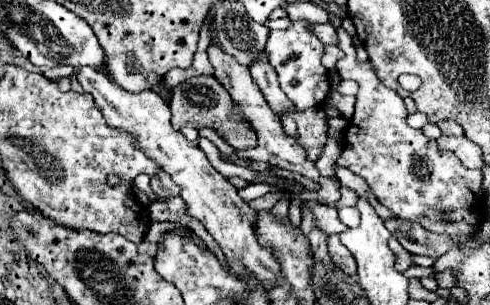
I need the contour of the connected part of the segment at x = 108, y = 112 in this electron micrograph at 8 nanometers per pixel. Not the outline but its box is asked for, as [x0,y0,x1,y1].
[77,65,279,289]

